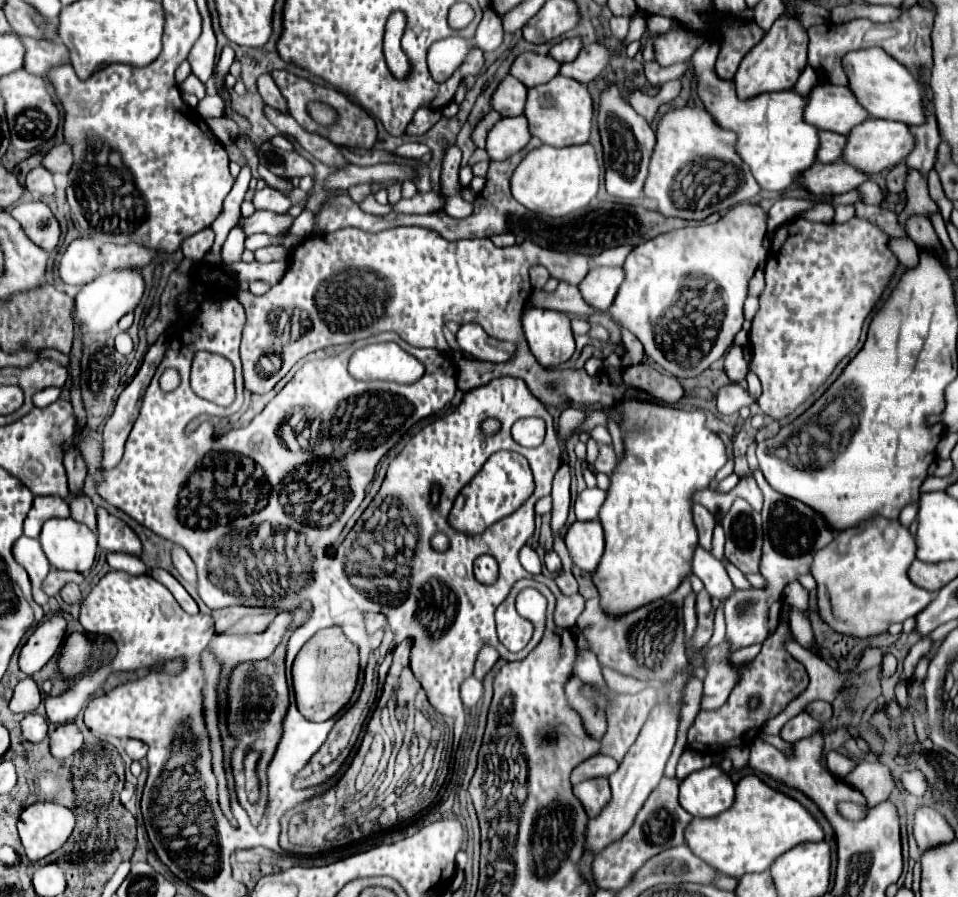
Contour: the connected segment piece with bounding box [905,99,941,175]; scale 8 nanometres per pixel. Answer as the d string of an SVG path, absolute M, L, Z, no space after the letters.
M925 99L925 117L927 121L923 125L909 127L915 145L913 151L905 157L905 165L921 171L923 175L927 175L929 169L933 169L937 145L941 143L941 133L937 131L937 119L933 119L933 107L929 105L929 99Z

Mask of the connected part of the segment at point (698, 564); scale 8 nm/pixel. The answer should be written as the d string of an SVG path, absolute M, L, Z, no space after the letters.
M703 547L695 549L693 555L693 573L705 583L705 589L709 591L711 597L717 599L727 599L733 593L733 583L723 567L721 561L717 561L709 551L705 551Z

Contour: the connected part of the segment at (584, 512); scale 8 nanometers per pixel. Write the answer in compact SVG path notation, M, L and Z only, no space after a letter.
M585 489L579 493L575 501L575 515L579 521L593 521L597 519L597 513L601 509L601 503L605 501L605 491L601 489Z

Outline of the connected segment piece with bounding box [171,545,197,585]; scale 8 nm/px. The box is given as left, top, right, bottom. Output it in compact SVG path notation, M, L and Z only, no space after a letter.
M173 545L173 549L171 549L171 559L173 559L173 565L175 565L175 569L179 571L179 575L187 581L187 583L197 583L197 571L195 571L195 563L191 561L191 557L189 557L189 553L183 549L183 547L179 547L179 545Z

